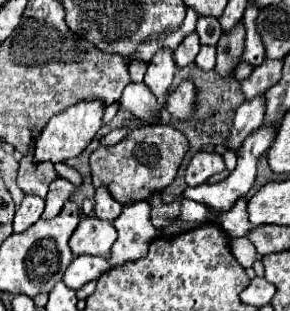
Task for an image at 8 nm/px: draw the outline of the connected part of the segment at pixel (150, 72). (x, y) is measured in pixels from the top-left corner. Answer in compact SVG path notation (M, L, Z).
M158 50L158 54L154 54L154 58L150 60L144 76L144 84L152 90L156 98L166 96L166 92L170 90L174 70L176 70L176 62L172 50Z

